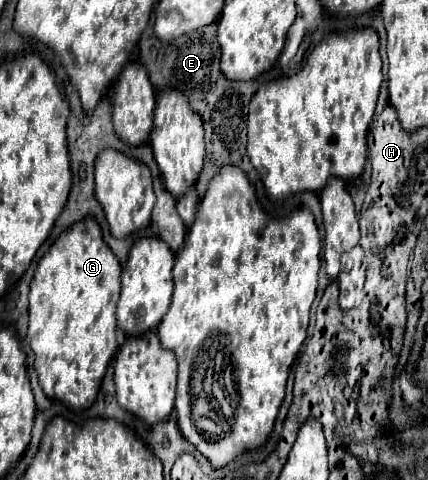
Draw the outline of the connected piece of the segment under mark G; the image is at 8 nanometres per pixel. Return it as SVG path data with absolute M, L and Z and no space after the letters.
M95 219L75 223L51 245L41 257L29 291L29 333L27 341L35 353L35 371L39 385L49 399L57 399L73 411L81 411L93 405L105 371L117 351L117 319L115 303L119 301L119 275L121 263L111 255L111 249L101 237Z

